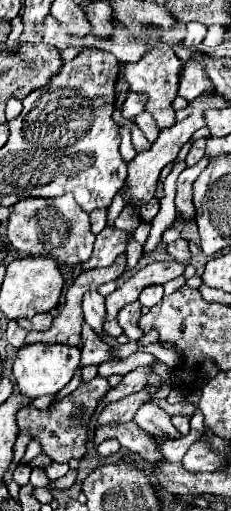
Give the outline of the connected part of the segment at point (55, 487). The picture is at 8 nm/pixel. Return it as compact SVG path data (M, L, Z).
M70 470L66 476L62 476L62 478L58 478L58 480L51 481L50 484L48 484L48 490L51 492L68 490L74 482L76 482L76 472L74 472L74 470Z

